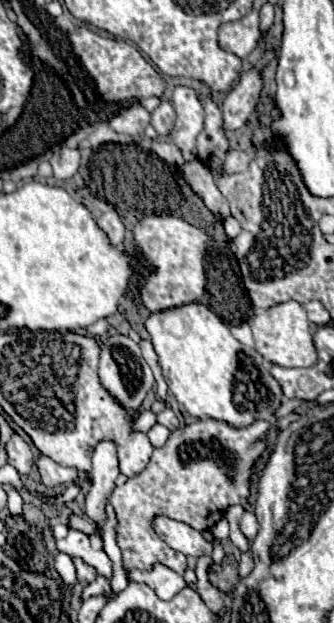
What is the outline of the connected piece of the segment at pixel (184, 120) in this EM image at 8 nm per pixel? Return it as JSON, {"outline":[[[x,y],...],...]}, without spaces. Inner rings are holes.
{"outline":[[[184,86],[174,88],[172,104],[176,110],[176,122],[174,122],[174,128],[170,130],[168,138],[176,148],[180,148],[184,162],[198,160],[196,136],[200,134],[200,130],[204,126],[202,104],[200,104],[196,92],[192,88],[184,88]]]}

